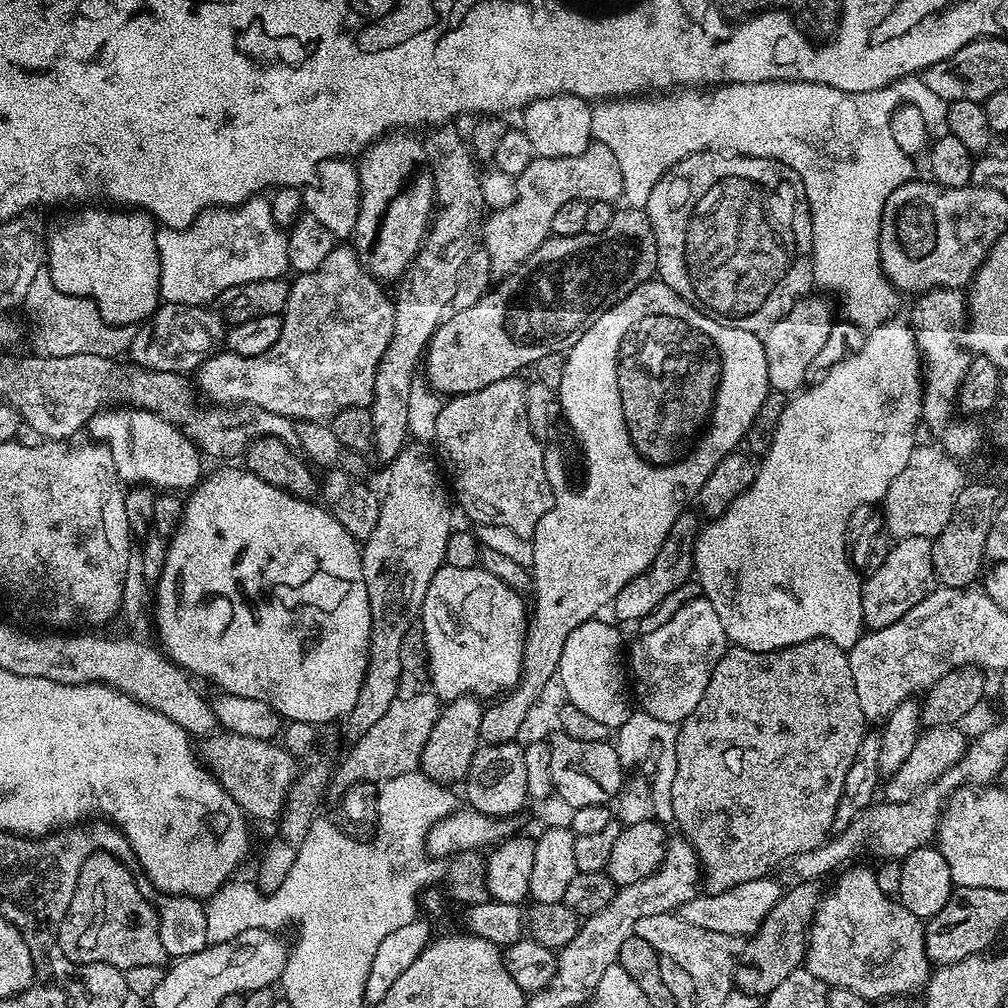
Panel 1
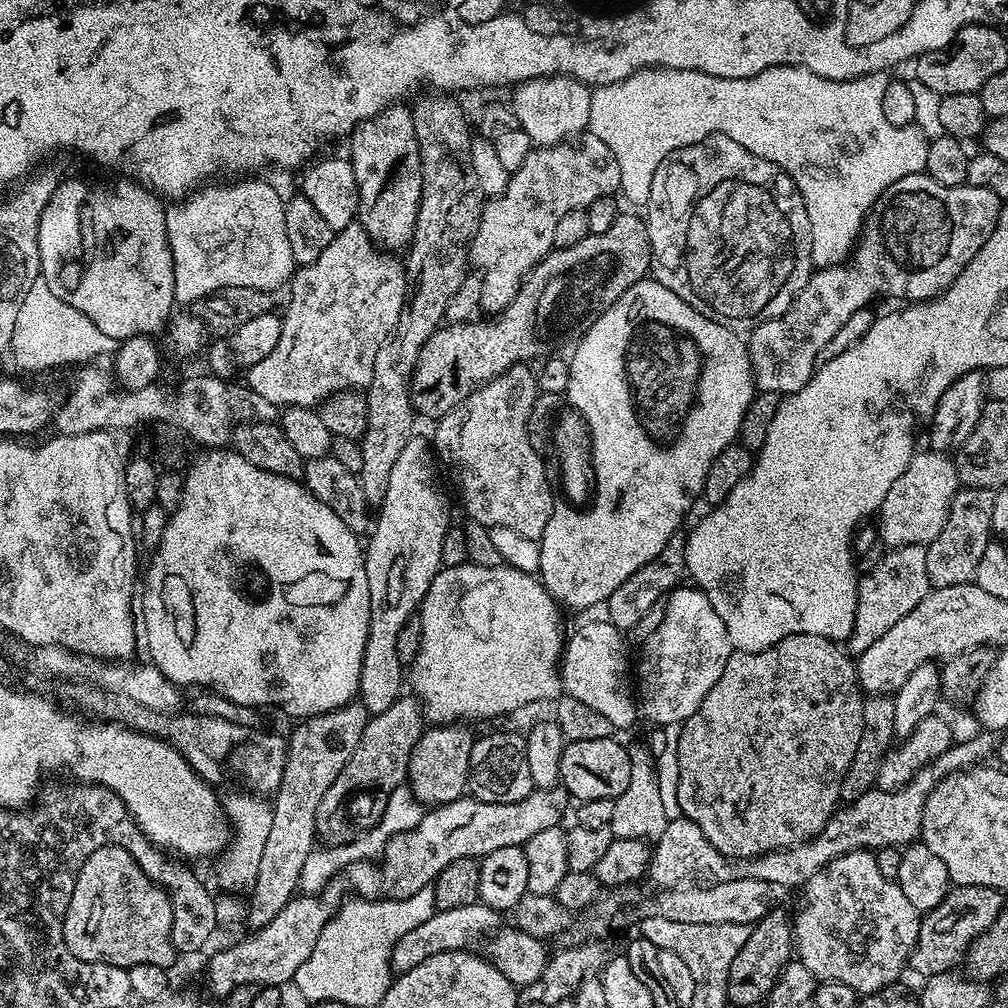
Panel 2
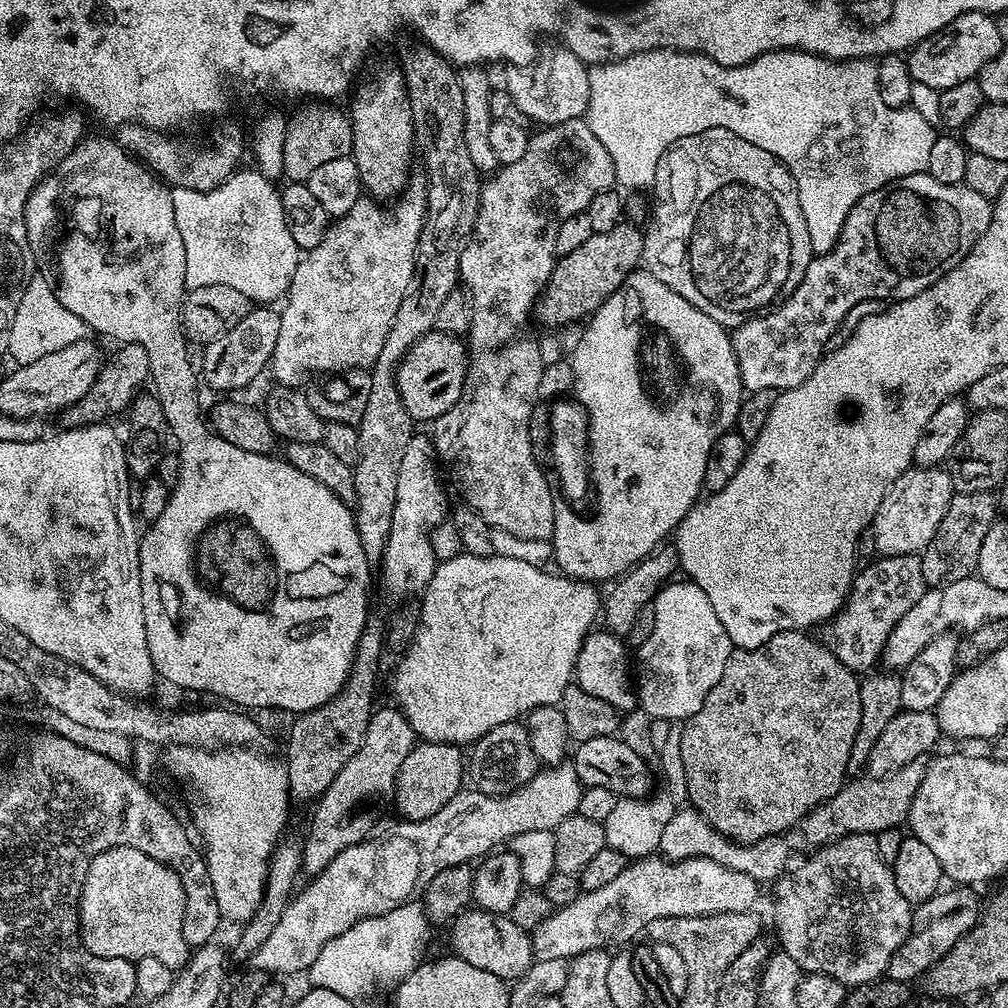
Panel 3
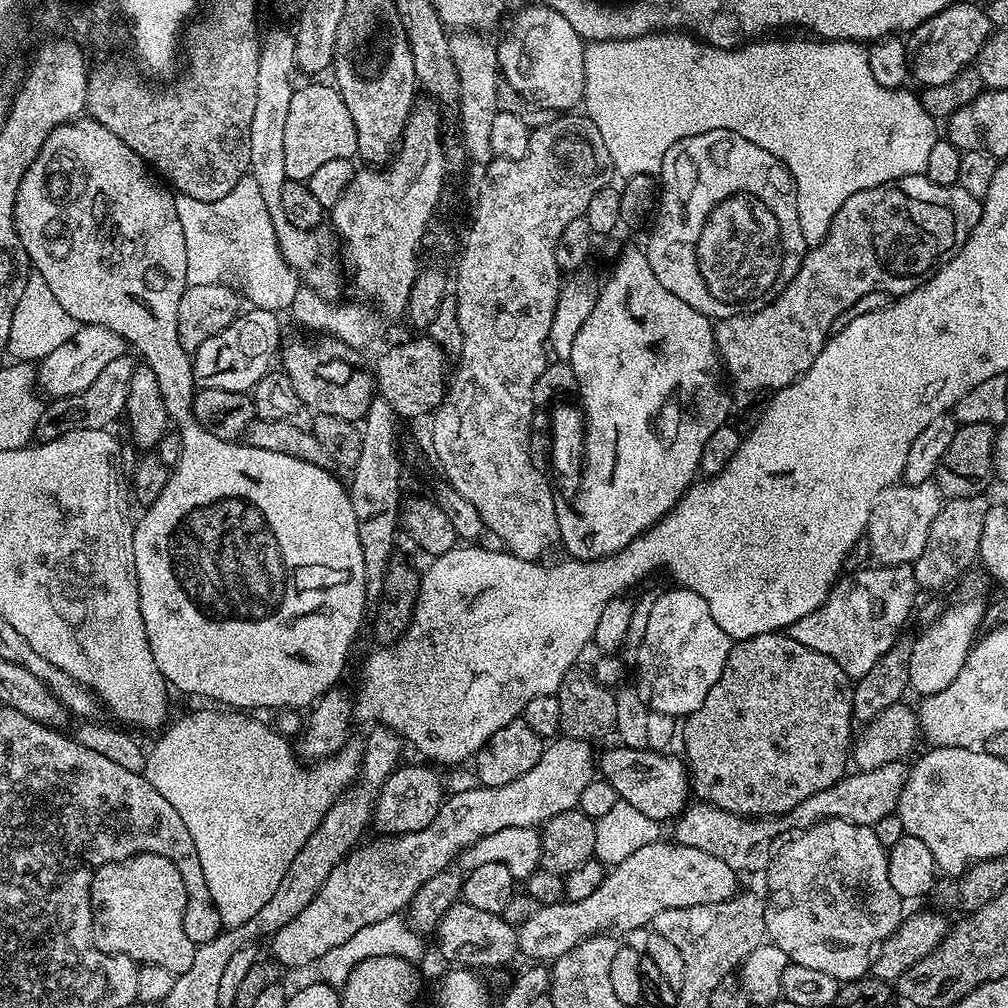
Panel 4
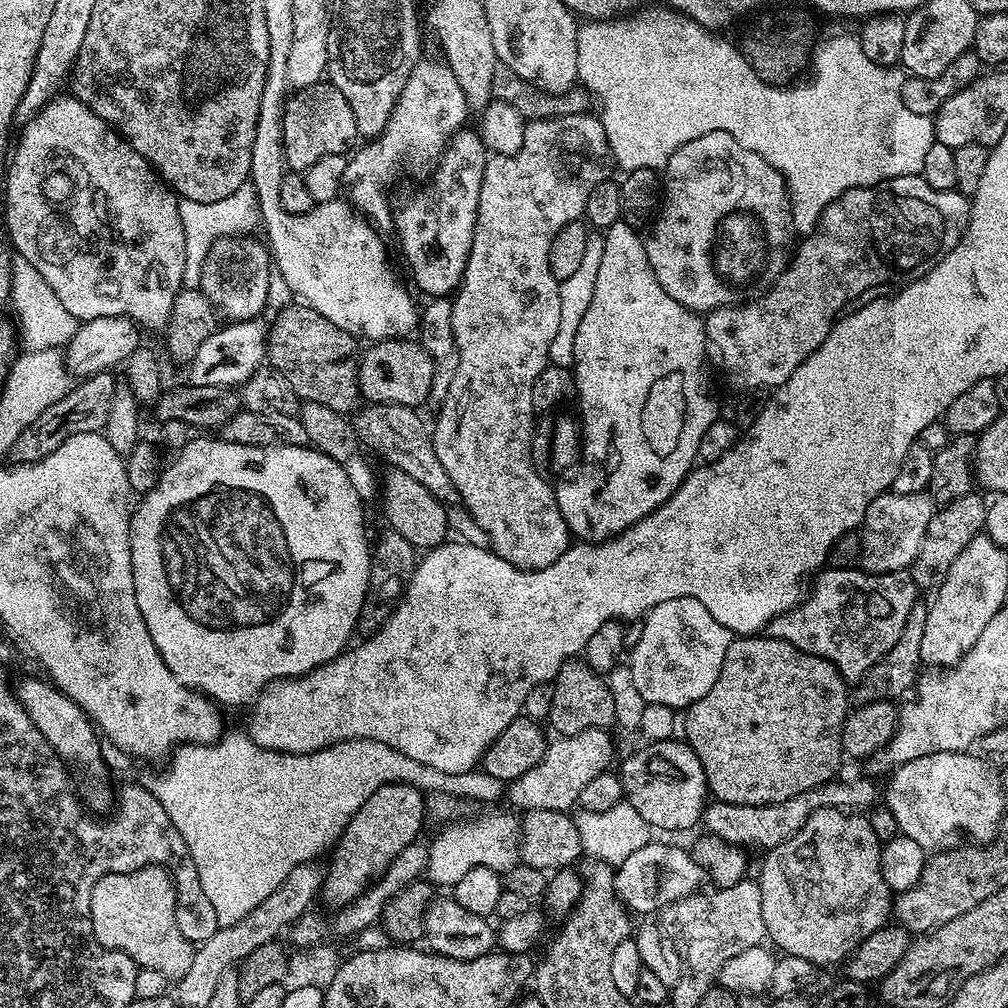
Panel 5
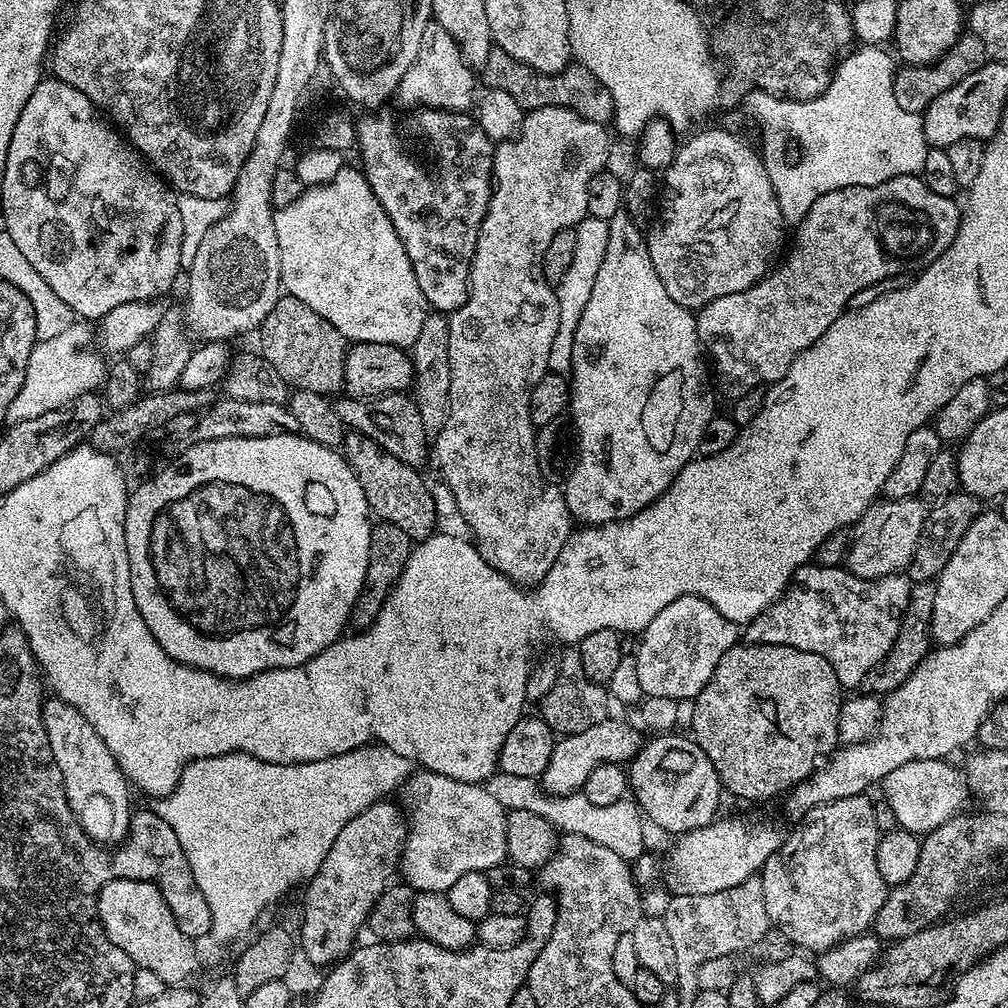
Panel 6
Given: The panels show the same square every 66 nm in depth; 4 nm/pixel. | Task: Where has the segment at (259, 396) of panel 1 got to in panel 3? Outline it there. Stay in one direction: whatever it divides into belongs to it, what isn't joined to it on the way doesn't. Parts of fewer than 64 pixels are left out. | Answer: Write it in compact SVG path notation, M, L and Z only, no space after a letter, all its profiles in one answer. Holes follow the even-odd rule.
M413 175L407 188L387 206L372 198L354 202L346 215L335 217L329 223L324 240L299 257L297 270L282 304L281 333L270 365L270 376L272 372L277 385L300 388L311 372L340 374L354 368L371 369L390 334L394 314L398 314L398 306L402 306L412 287L412 277L416 274L416 251L427 213L428 185L423 175Z

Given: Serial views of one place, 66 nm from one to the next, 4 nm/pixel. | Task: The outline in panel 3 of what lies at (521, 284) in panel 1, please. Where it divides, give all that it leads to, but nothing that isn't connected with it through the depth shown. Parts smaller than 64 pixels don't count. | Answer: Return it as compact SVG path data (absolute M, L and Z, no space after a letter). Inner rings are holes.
M627 222L609 232L598 232L578 250L557 259L547 286L540 293L539 307L544 307L544 320L548 324L568 324L574 320L583 321L597 312L624 284L627 276L641 267L644 254L644 232ZM433 330L414 342L396 368L398 394L401 395L402 403L412 421L434 422L439 416L446 414L446 410L450 410L454 402L458 402L464 389L469 359L470 352L465 341L451 332Z

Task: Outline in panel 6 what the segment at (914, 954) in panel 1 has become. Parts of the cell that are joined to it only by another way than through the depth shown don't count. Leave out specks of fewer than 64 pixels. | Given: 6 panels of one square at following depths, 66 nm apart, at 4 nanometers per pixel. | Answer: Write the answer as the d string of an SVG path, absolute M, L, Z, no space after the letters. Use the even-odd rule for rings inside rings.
M861 794L811 808L797 823L800 825L783 837L780 848L770 854L759 873L769 925L805 953L819 954L846 938L865 935L882 908L882 902L886 902L890 886L878 870L876 853L882 833L878 830L878 822L874 822L874 803L868 798Z

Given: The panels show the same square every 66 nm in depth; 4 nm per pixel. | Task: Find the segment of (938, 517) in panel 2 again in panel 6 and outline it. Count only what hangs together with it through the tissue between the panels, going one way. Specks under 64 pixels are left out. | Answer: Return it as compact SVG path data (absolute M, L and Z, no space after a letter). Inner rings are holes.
M902 498L901 500L877 499L871 504L859 520L850 528L850 547L846 567L858 578L873 580L889 576L895 572L904 572L910 558L918 546L922 526L926 515L925 501L920 498Z

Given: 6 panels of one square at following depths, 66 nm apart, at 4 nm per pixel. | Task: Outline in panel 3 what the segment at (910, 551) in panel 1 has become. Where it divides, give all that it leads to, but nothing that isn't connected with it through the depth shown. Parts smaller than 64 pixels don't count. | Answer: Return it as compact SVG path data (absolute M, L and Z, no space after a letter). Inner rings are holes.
M919 555L880 556L870 566L859 569L852 577L852 591L839 612L823 625L822 642L850 671L864 674L872 663L884 655L890 630L898 626L898 618L922 598L926 590Z

